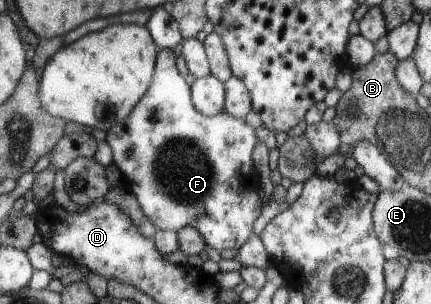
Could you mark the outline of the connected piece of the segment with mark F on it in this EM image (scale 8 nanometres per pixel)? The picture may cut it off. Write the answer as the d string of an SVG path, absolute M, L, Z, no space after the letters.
M163 49L163 51L159 53L158 69L154 73L154 83L150 85L150 89L146 95L139 100L134 111L131 112L125 120L120 121L118 124L115 124L113 128L106 131L106 143L109 144L112 149L112 162L121 170L125 181L124 188L136 195L143 213L149 218L149 221L157 227L157 230L177 232L181 228L195 226L195 229L198 229L199 233L205 238L208 247L218 249L220 252L223 251L223 249L238 251L242 245L245 245L247 241L251 239L253 223L255 223L255 219L261 215L261 207L263 207L263 205L261 205L261 197L259 197L259 187L257 187L257 183L253 181L255 171L253 171L253 165L251 165L251 163L253 163L251 153L253 153L253 149L255 149L255 145L257 145L257 135L255 135L255 129L245 123L245 119L235 119L234 115L225 111L213 117L207 117L194 103L191 103L192 91L193 89L189 89L185 77L179 73L179 69L177 69L177 65L175 65L175 55L173 55L173 52L170 49Z

